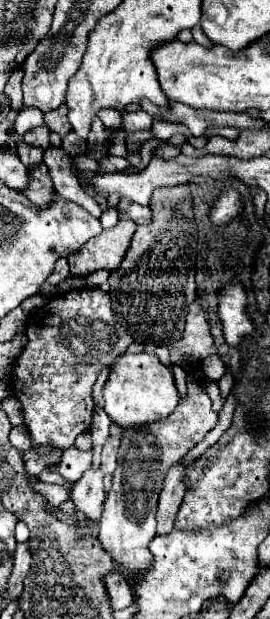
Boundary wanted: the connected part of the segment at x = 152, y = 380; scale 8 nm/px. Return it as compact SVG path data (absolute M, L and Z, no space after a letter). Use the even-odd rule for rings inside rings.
M124 353L110 369L110 377L104 385L104 411L122 429L132 429L138 425L148 425L160 421L172 413L178 405L178 391L174 387L172 371L150 353Z

